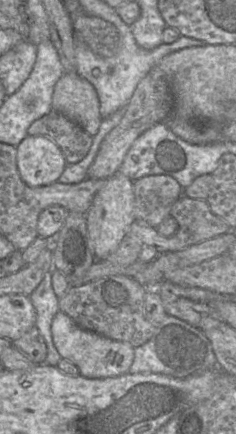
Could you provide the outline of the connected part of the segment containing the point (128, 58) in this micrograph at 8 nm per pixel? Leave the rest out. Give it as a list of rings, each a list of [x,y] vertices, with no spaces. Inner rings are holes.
[[[123,30],[119,31],[119,33],[121,35],[121,48],[112,57],[96,55],[85,43],[77,39],[75,44],[76,71],[95,87],[100,102],[102,119],[111,116],[129,104],[139,82],[156,68],[163,57],[187,47],[197,47],[206,44],[201,40],[180,35],[178,40],[171,44],[163,43],[154,49],[147,50],[137,44],[131,30]]]

